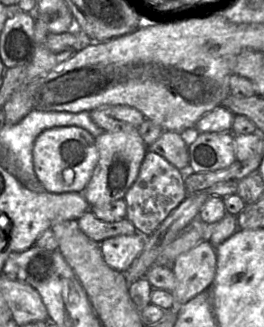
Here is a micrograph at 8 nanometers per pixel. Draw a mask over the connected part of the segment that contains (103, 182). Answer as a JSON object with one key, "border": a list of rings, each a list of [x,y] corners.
{"border":[[[138,128],[118,132],[104,131],[95,138],[98,160],[87,186],[82,191],[91,208],[103,206],[124,198],[136,180],[140,166],[148,150],[139,134]]]}

